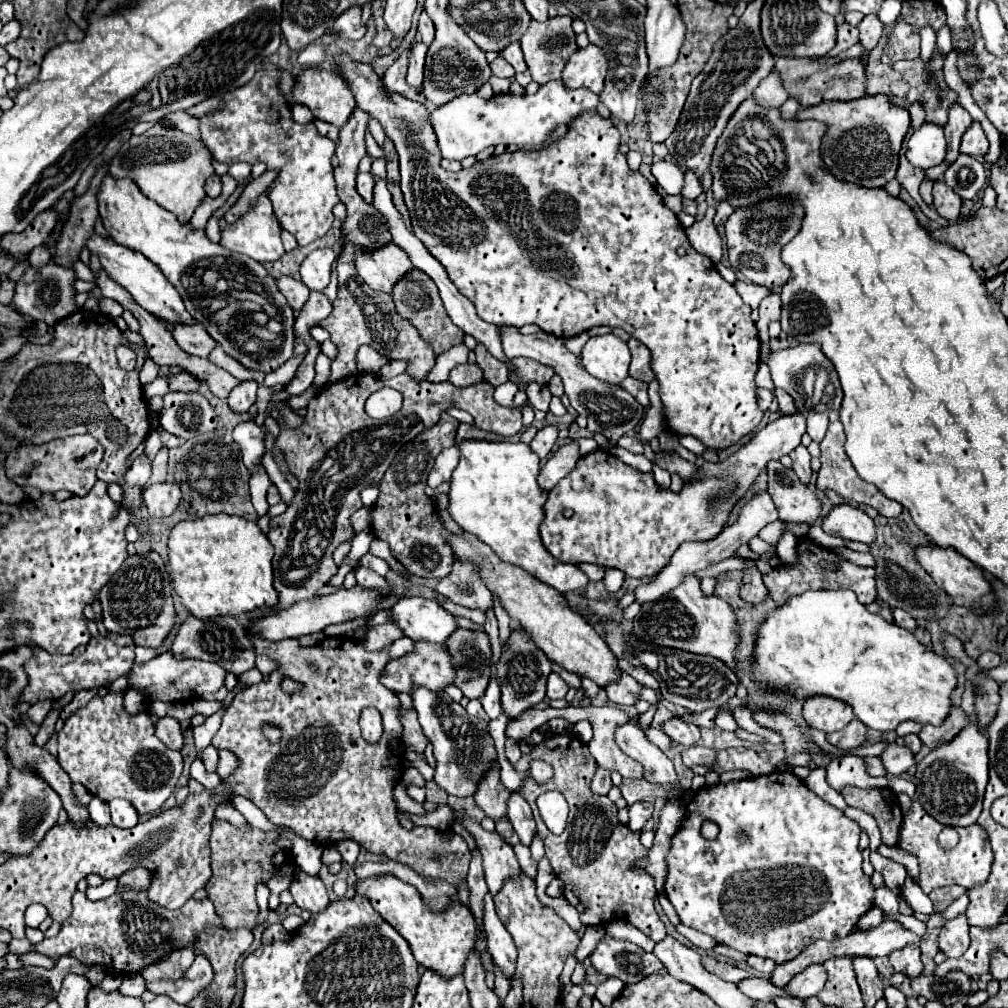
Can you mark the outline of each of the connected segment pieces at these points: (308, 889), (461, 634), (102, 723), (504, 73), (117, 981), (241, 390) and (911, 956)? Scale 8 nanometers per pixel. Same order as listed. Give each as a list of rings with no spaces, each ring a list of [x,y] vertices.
[[[300,873],[300,879],[294,879],[290,885],[290,893],[294,903],[300,909],[308,909],[310,913],[320,913],[330,903],[326,887],[318,875]]]
[[[458,629],[444,645],[450,649],[450,653],[454,653],[454,661],[458,661],[454,685],[460,687],[470,699],[480,697],[492,677],[488,635],[480,631]]]
[[[108,693],[104,697],[96,695],[86,707],[80,707],[66,719],[62,731],[58,733],[58,763],[70,775],[72,783],[82,783],[98,799],[112,801],[116,797],[122,797],[128,799],[140,815],[158,813],[178,783],[178,777],[182,773],[182,755],[180,751],[168,749],[154,735],[154,723],[148,713],[128,715],[124,711],[122,697],[122,693]]]
[[[498,55],[490,63],[490,69],[492,69],[492,75],[496,75],[496,77],[514,77],[514,69],[506,63],[506,59],[502,55]]]
[[[109,974],[97,987],[108,993],[119,989],[121,983],[122,977],[120,975]]]
[[[252,379],[242,381],[238,387],[234,387],[234,391],[230,391],[230,397],[228,397],[230,409],[236,413],[246,413],[250,405],[254,405],[256,401],[256,389],[258,389],[258,383]]]
[[[904,947],[894,953],[890,953],[890,963],[894,969],[904,971],[910,975],[920,975],[924,971],[924,965],[920,961],[920,949],[918,947]]]

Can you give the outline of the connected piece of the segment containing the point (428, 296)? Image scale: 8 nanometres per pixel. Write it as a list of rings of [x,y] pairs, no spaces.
[[[420,269],[408,271],[408,273],[394,285],[394,289],[392,289],[392,299],[394,299],[394,305],[396,305],[398,315],[404,317],[406,321],[410,321],[410,323],[418,329],[420,337],[422,337],[428,345],[432,345],[432,349],[434,349],[436,355],[440,355],[440,353],[448,351],[450,347],[462,343],[462,339],[464,339],[462,329],[458,329],[458,327],[450,321],[450,317],[446,317],[446,311],[444,311],[444,305],[442,305],[438,287],[436,287],[434,281],[432,281],[426,273],[422,273]]]

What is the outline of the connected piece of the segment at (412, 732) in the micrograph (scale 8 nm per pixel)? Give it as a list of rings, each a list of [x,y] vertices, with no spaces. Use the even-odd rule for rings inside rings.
[[[402,709],[402,725],[404,725],[404,735],[402,735],[404,745],[406,745],[408,749],[416,751],[416,753],[424,753],[424,749],[426,749],[426,745],[428,745],[428,739],[426,739],[426,735],[422,733],[422,727],[418,725],[416,713]]]

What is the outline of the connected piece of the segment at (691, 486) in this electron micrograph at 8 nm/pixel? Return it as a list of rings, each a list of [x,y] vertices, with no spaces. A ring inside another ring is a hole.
[[[800,413],[784,415],[754,433],[746,445],[724,461],[704,461],[678,493],[658,485],[652,471],[642,473],[598,449],[580,457],[576,467],[548,493],[546,515],[540,525],[542,543],[562,563],[594,563],[616,567],[634,579],[652,579],[668,565],[680,543],[718,537],[734,505],[750,491],[766,463],[796,449],[804,431],[806,421]],[[566,509],[572,511],[572,517],[564,515]]]

